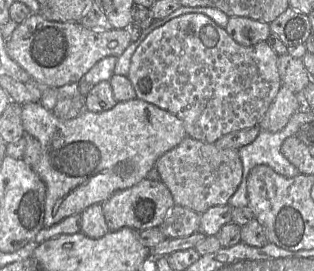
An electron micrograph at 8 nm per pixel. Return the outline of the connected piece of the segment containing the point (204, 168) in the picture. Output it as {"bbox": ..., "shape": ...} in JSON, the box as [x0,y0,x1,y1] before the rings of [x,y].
{"bbox":[155,136,243,214],"shape":[[[186,136],[176,147],[164,153],[155,164],[160,180],[170,190],[177,206],[202,214],[214,206],[228,204],[239,187],[243,165],[237,149],[218,148]]]}

